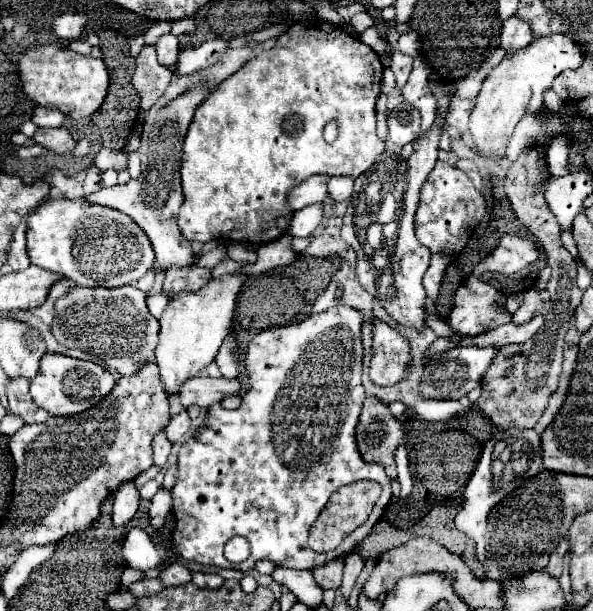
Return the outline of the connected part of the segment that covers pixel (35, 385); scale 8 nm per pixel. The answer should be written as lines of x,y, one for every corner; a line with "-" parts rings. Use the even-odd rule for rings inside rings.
45,354
41,358
39,374
31,380
31,398
51,416
73,416
95,406
115,386
115,378
95,362
75,360
61,354

